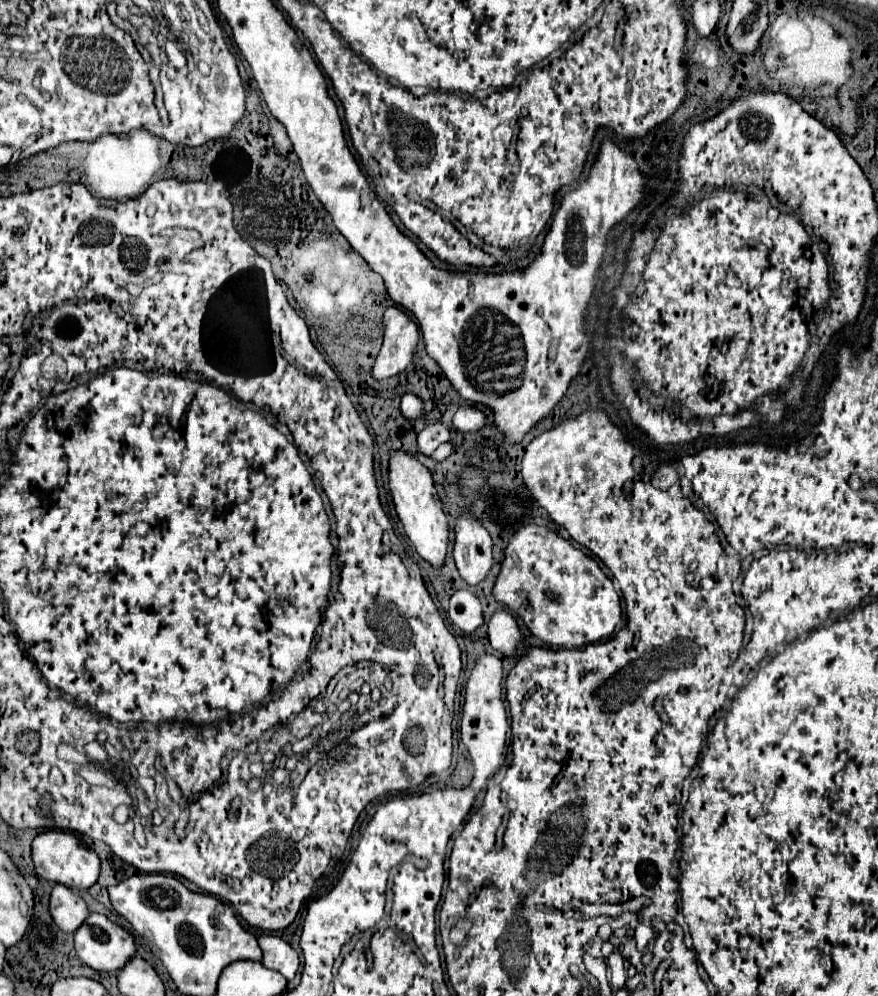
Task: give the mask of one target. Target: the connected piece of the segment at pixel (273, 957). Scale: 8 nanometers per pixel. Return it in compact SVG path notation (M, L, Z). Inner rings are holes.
M268 934L268 936L260 936L258 938L258 944L264 952L264 958L262 958L262 964L270 970L276 970L280 972L284 978L292 980L296 970L298 970L298 954L278 936L274 934Z

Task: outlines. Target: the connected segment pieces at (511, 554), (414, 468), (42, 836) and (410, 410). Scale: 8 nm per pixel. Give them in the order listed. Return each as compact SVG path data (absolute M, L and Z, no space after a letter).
M528 524L522 526L504 550L506 558L502 562L502 570L494 584L494 598L506 604L512 612L516 612L530 632L550 646L564 646L564 648L580 648L584 644L600 642L610 638L616 626L622 622L622 606L620 596L614 590L612 580L602 572L598 562L576 548L572 542L564 540L562 536L550 532L544 526Z
M392 450L388 462L388 482L390 494L398 512L398 518L404 526L406 536L414 544L416 552L428 560L432 566L442 566L446 548L448 548L448 522L446 514L442 512L440 498L436 494L436 486L432 480L432 472L418 462L418 458L406 450Z
M46 830L40 832L34 840L32 840L32 860L34 860L34 868L36 874L44 880L56 882L56 884L64 884L72 890L88 890L100 874L100 858L98 854L84 846L74 834L70 832L62 832L62 830Z
M406 393L402 396L400 409L405 418L418 420L424 414L424 402L413 393Z

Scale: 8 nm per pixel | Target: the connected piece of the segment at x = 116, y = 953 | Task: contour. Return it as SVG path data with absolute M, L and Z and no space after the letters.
M90 914L74 932L74 948L82 962L100 972L120 970L136 952L134 938L104 914Z

